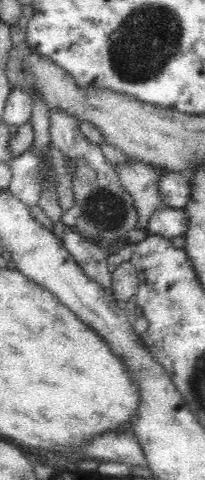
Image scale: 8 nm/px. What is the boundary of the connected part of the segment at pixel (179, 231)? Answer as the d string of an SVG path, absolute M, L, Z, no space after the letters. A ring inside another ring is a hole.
M161 205L149 216L146 230L149 234L162 235L172 239L184 235L189 220L183 208Z

